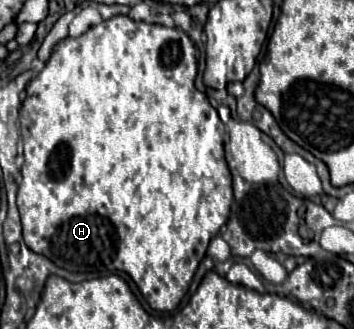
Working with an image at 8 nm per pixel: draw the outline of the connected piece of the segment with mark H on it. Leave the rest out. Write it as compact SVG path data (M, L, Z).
M114 16L98 26L92 26L78 38L64 38L48 58L44 70L28 82L26 98L20 108L20 132L24 144L24 164L22 164L22 184L18 186L18 210L24 228L24 242L30 250L48 256L56 266L70 272L88 272L96 276L126 272L140 288L146 302L160 312L172 312L178 308L180 300L188 292L190 280L206 254L208 242L226 224L230 204L232 204L232 174L228 168L226 180L226 160L222 133L225 125L218 112L212 108L206 94L198 92L194 86L196 78L196 56L194 44L188 34L180 28L166 28L160 24L134 22L128 16Z

